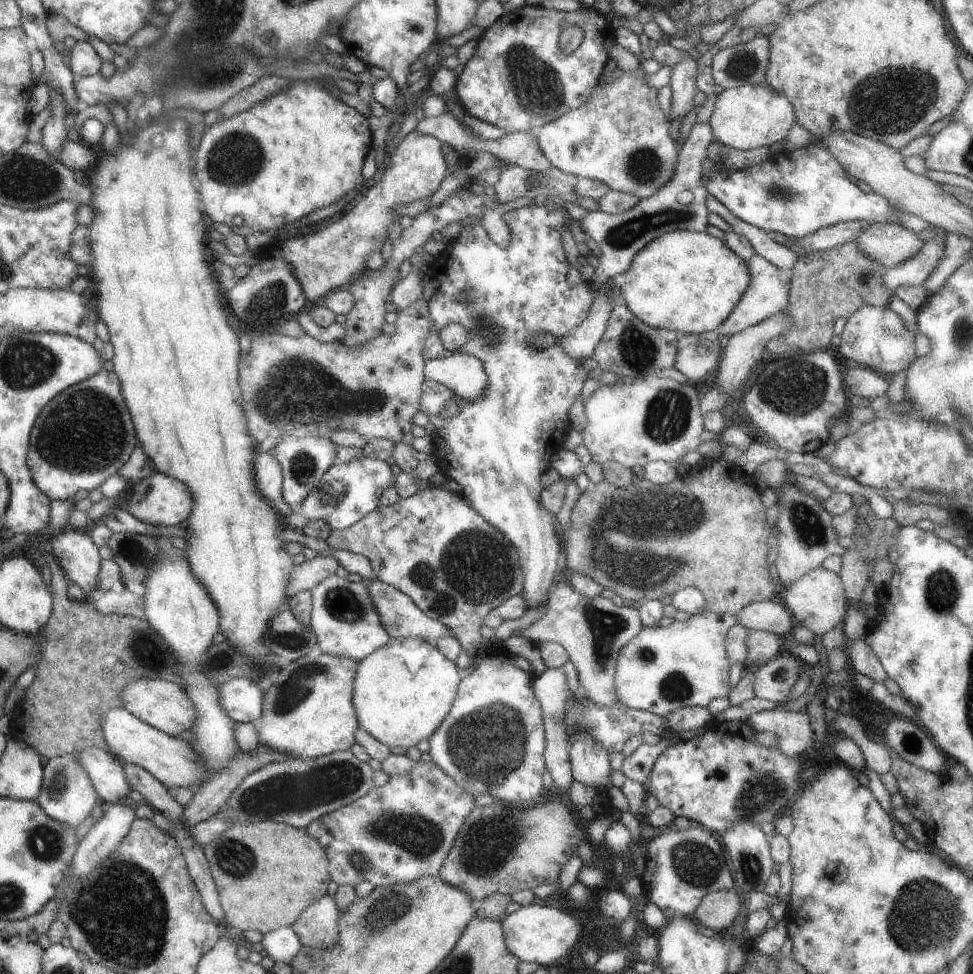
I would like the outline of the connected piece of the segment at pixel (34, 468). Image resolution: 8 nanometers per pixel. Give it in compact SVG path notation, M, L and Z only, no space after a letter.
M102 369L98 374L57 394L34 422L28 444L26 464L30 468L34 484L50 500L68 501L80 490L90 492L98 489L110 476L114 476L128 462L136 444L139 446L134 422L122 398L120 382L115 372Z

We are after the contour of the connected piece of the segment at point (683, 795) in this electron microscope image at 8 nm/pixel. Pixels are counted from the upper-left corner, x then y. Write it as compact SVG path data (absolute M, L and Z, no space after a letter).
M742 721L714 723L704 734L666 748L652 766L644 788L676 817L686 816L693 824L705 826L712 832L724 834L740 820L759 827L763 823L774 823L774 816L780 812L780 808L786 806L790 796L803 789L804 783L799 780L798 786L796 774L803 771L802 765L806 760L802 756L784 756L775 746L760 746L752 737Z

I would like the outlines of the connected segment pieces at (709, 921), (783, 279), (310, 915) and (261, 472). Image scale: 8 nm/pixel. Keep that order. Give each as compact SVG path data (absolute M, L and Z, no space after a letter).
M724 890L708 893L694 910L692 918L714 932L724 933L740 912L740 896Z
M754 254L747 262L748 270L750 270L750 286L746 294L742 296L742 300L736 305L736 308L730 313L730 316L716 328L717 334L724 336L734 336L741 330L746 330L749 326L758 324L766 318L770 318L772 314L784 310L787 305L791 283L791 270L781 269L768 262L760 255Z
M332 896L320 898L308 906L292 924L302 946L332 948L338 940L338 904Z
M270 452L259 453L254 458L254 484L258 488L258 493L262 494L262 498L266 498L266 502L272 502L272 506L280 516L285 517L292 514L292 510L288 510L288 505L282 498L281 486L283 483L282 466L280 462L270 454Z

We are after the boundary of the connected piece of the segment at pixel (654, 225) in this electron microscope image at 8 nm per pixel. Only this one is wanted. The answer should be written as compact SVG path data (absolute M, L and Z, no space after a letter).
M690 121L687 131L688 135L678 154L678 164L674 168L674 176L669 184L620 214L590 211L582 220L578 220L582 232L586 232L600 247L598 268L586 282L595 293L606 280L628 270L636 254L659 236L676 230L707 232L709 212L706 208L706 198L709 194L704 186L701 170L702 162L708 158L709 145L714 140L708 123Z

